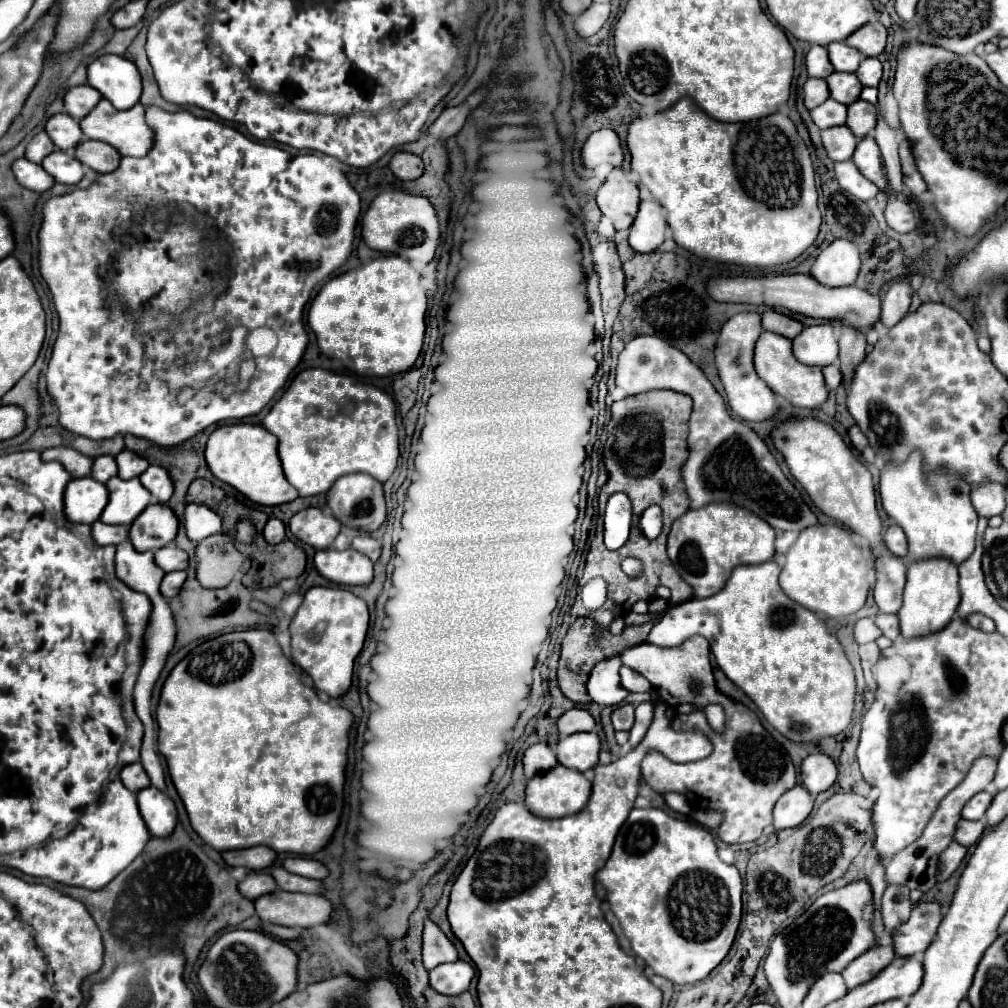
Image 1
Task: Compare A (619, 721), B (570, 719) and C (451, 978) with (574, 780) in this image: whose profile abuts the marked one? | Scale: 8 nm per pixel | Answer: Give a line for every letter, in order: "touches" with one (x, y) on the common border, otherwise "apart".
A: apart
B: apart
C: apart

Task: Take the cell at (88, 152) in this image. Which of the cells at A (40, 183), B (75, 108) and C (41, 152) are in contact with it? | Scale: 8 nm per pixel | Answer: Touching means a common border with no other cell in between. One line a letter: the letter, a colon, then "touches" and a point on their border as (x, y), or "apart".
A: apart
B: apart
C: apart

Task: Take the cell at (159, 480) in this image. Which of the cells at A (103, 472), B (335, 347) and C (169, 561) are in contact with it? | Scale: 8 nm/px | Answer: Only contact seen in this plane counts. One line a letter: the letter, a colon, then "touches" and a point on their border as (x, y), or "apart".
A: apart
B: apart
C: apart

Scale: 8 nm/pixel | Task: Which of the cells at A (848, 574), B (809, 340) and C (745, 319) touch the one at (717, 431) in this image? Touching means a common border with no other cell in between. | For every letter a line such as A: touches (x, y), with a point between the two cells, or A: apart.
A: touches (805, 527)
B: apart
C: touches (732, 413)

